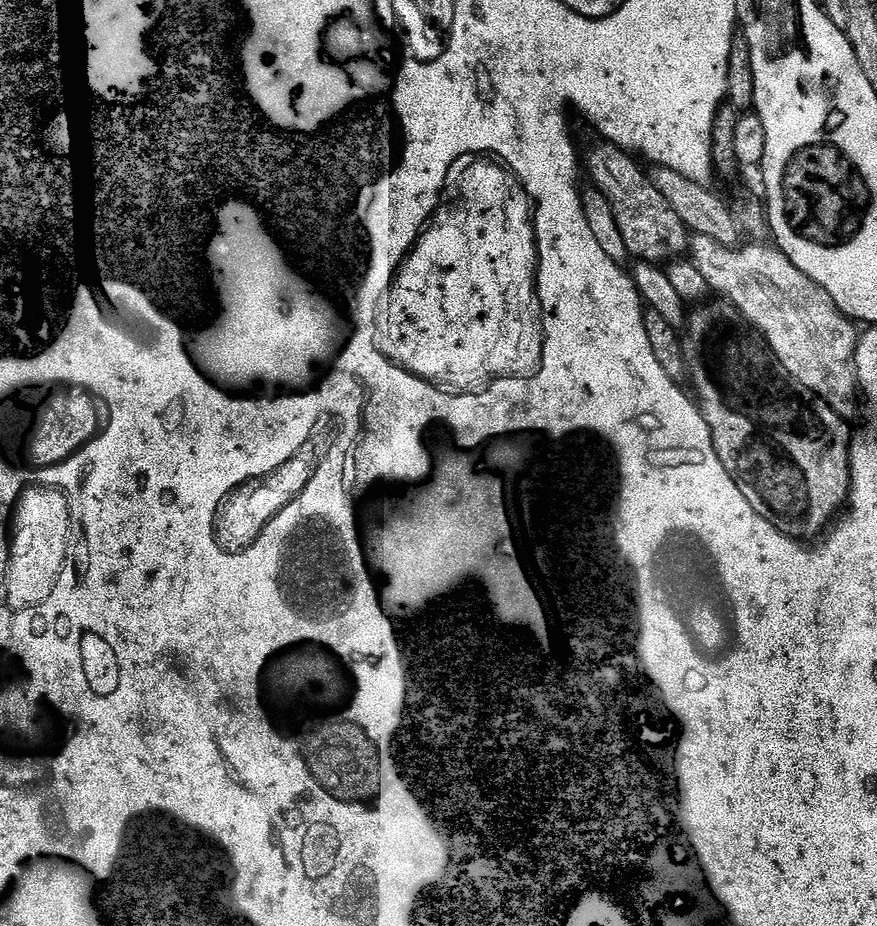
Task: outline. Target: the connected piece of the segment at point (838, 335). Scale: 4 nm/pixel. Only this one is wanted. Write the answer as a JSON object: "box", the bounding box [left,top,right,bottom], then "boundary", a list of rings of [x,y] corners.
{"box":[690,235,858,418],"boundary":[[[693,235],[690,240],[690,260],[706,278],[711,291],[729,300],[761,336],[776,356],[776,361],[802,386],[820,396],[842,417],[851,418],[856,412],[858,400],[858,381],[856,379],[856,341],[857,325],[844,313],[839,312],[835,302],[816,285],[794,262],[790,262],[787,253],[768,244],[748,244],[729,246],[714,242],[714,238]]]}

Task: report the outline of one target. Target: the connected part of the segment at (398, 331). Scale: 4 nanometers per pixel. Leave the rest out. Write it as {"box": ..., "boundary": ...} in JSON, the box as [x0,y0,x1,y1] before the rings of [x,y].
{"box":[378,158,544,396],"boundary":[[[461,158],[452,163],[452,169],[448,172],[448,180],[442,185],[443,203],[437,207],[430,223],[420,233],[413,249],[408,253],[403,264],[400,265],[394,279],[391,281],[392,289],[388,292],[388,306],[384,310],[385,316],[380,320],[380,328],[378,324],[378,347],[396,367],[401,368],[404,372],[409,372],[411,376],[417,376],[422,382],[426,382],[426,386],[430,390],[435,390],[437,394],[450,394],[451,396],[459,396],[461,392],[471,391],[474,386],[481,387],[482,392],[492,392],[499,384],[521,383],[525,378],[534,376],[538,370],[542,370],[542,354],[544,353],[544,317],[540,314],[540,298],[536,295],[536,269],[538,267],[538,253],[536,251],[536,229],[534,227],[534,205],[528,198],[528,194],[521,186],[516,176],[505,167],[503,163],[497,162],[492,158]]]}

